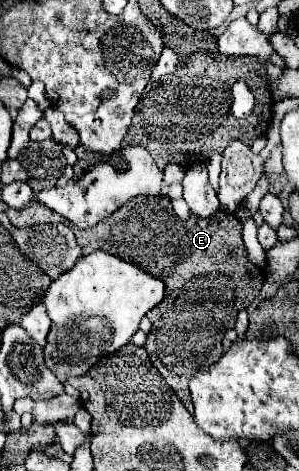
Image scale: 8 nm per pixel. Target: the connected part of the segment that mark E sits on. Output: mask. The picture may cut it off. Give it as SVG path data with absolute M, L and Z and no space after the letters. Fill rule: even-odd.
M165 197L131 199L131 203L123 205L123 211L111 213L103 219L103 223L97 223L91 229L73 227L83 255L101 249L121 259L127 259L133 253L137 257L153 257L145 261L141 259L139 267L163 279L167 285L167 295L147 313L153 321L153 329L147 335L145 349L151 363L159 369L167 385L177 393L187 409L191 409L187 381L195 375L195 371L209 367L209 357L195 357L193 341L205 341L205 345L219 347L213 357L217 361L223 353L221 341L225 331L233 327L237 313L253 303L265 281L265 273L249 261L245 247L231 247L229 251L229 227L233 227L233 215L223 211L217 211L205 219L195 215L189 215L189 219L179 219L171 211L171 205L165 203ZM201 331L205 331L203 339L197 337Z

